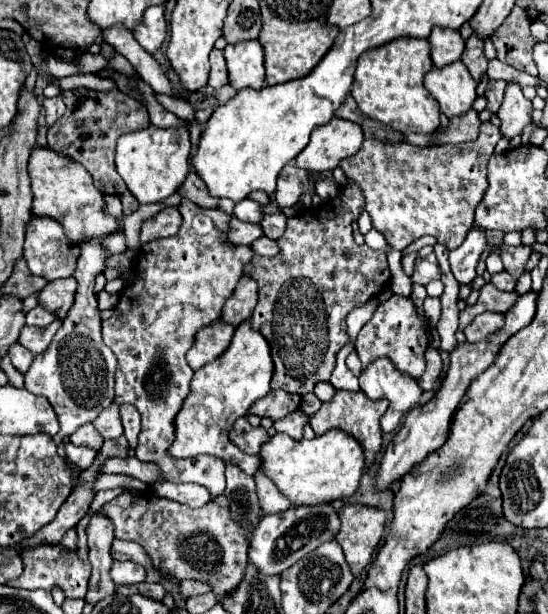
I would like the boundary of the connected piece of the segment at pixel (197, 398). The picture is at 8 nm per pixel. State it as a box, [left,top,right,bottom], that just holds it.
[168,322,274,474]

